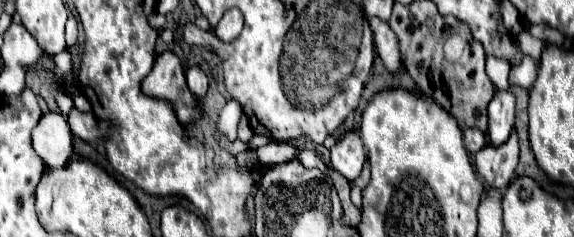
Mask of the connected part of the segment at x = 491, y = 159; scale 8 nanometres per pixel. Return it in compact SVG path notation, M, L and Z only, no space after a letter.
M512 130L510 138L500 144L500 146L490 146L482 148L476 158L476 170L482 176L482 180L492 186L492 188L502 188L508 186L510 178L514 176L514 168L518 164L518 134Z

